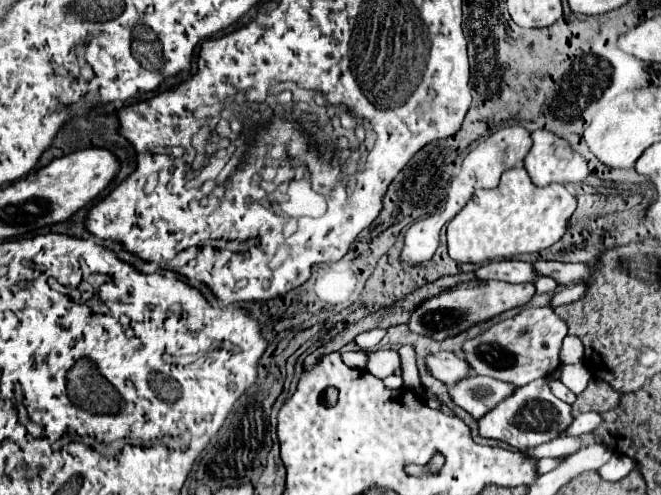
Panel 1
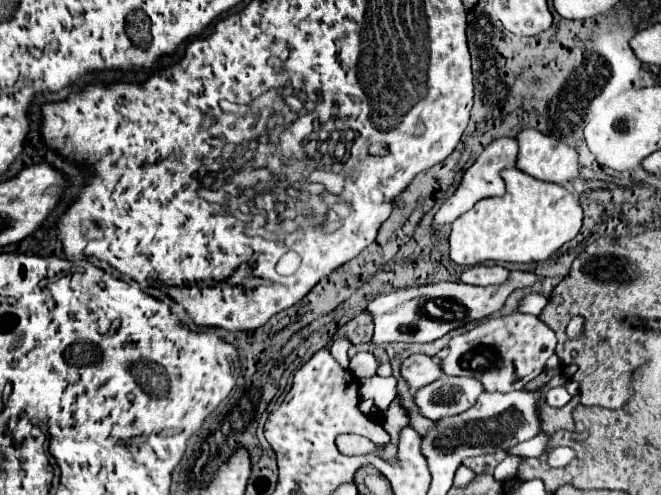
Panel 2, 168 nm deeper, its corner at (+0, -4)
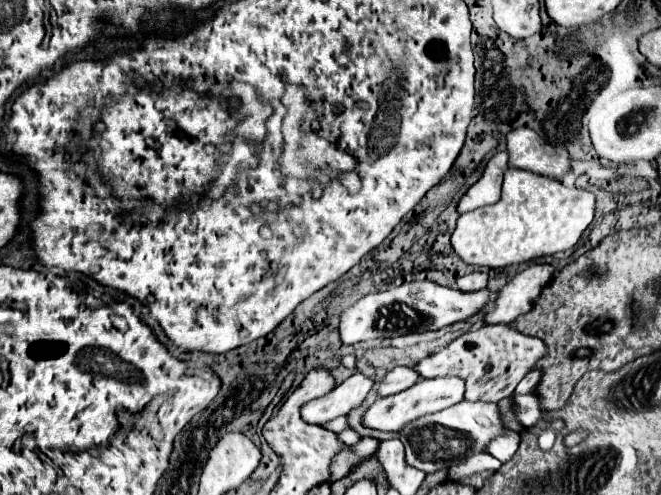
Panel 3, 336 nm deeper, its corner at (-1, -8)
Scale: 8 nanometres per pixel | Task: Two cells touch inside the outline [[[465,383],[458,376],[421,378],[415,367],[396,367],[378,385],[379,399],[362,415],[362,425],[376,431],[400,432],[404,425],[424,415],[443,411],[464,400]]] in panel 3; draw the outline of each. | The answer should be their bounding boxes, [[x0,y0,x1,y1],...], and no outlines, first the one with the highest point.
[[378,367,420,397],[362,376,465,432]]

